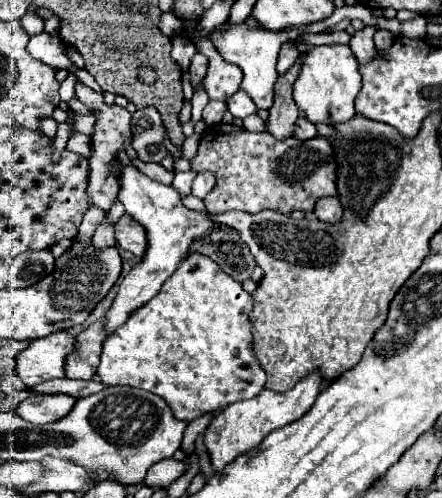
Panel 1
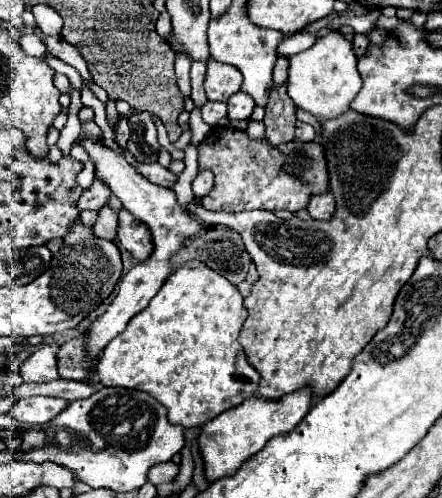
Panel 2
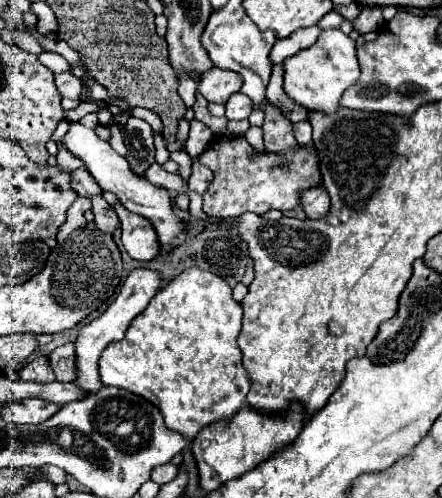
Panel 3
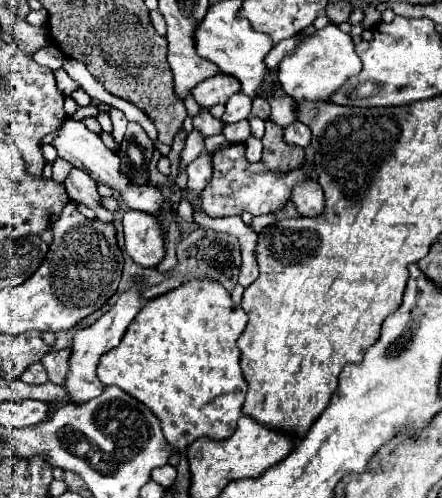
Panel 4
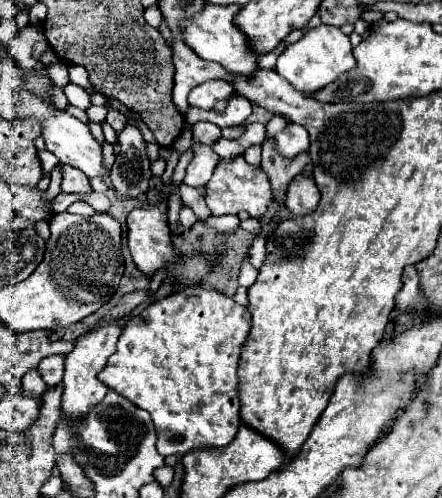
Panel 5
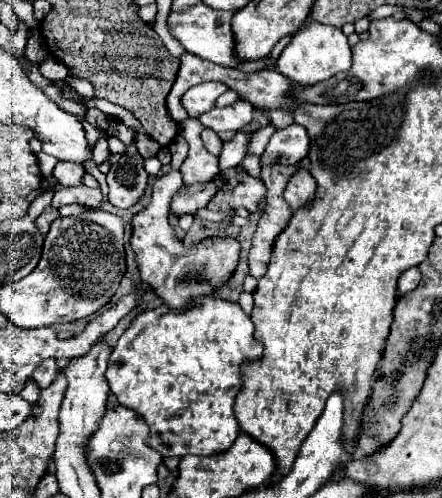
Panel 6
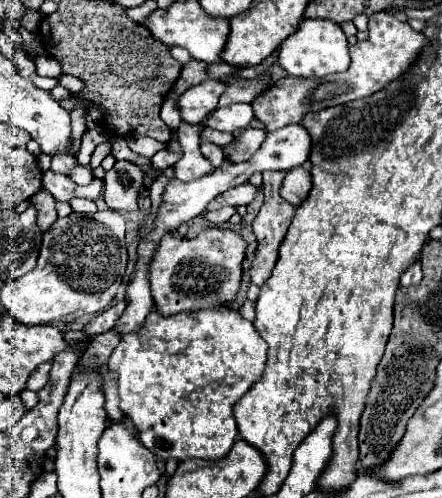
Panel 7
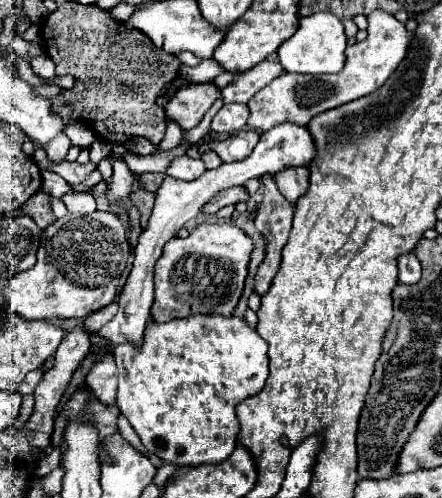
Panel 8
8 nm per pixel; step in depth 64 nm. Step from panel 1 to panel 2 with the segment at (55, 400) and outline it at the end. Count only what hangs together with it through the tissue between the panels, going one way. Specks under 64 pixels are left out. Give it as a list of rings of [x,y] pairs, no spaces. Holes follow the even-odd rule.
[[[32,396],[20,398],[10,414],[14,420],[28,422],[28,424],[46,424],[48,420],[56,418],[70,402],[64,398],[48,398],[48,396]]]

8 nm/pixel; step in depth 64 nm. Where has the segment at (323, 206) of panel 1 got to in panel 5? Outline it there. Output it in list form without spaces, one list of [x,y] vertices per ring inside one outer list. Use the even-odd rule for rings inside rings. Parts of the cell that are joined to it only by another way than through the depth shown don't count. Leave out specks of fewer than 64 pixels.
[[[298,174],[286,190],[286,206],[294,216],[312,214],[320,204],[320,190],[312,176]]]

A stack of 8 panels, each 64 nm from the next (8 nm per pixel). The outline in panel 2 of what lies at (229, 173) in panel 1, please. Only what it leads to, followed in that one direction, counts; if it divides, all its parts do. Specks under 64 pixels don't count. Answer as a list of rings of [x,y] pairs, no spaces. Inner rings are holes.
[[[214,126],[198,146],[200,170],[214,172],[214,188],[204,196],[206,210],[242,212],[242,210],[290,210],[308,208],[314,194],[330,192],[328,162],[324,146],[318,142],[286,142],[272,146],[264,140],[250,140],[244,130]]]

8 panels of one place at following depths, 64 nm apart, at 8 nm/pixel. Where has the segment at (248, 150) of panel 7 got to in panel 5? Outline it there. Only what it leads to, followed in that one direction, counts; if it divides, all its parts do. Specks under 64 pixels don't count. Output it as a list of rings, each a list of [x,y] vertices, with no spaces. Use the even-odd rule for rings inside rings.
[[[274,114],[272,116],[272,120],[266,124],[266,138],[272,138],[272,136],[276,136],[280,130],[284,130],[286,128],[286,124],[288,124],[290,120],[284,116],[284,114]]]

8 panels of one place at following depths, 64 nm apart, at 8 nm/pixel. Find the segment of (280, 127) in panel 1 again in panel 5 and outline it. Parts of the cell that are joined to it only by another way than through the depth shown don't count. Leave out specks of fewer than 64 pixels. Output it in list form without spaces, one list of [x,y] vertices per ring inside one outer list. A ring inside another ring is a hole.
[[[266,138],[262,142],[262,164],[260,166],[264,168],[264,172],[268,172],[278,202],[284,202],[286,186],[292,182],[292,178],[296,174],[300,174],[304,170],[304,166],[308,162],[310,162],[308,152],[300,152],[294,158],[286,158],[276,150],[276,144],[272,138]]]

